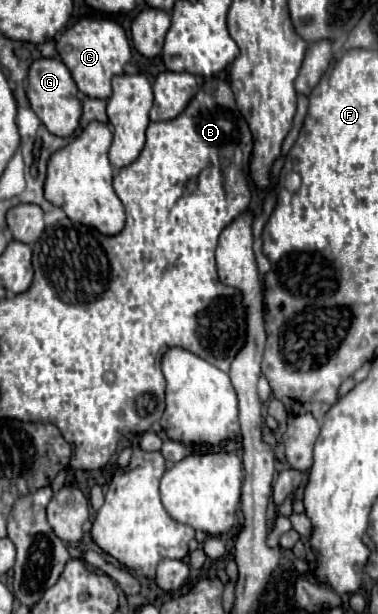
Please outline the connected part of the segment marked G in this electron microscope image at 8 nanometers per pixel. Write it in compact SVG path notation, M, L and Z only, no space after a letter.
M41 58L31 64L27 98L31 102L33 112L39 116L39 120L45 124L45 128L51 134L65 138L77 130L83 108L81 108L81 100L77 96L75 80L73 80L69 68L59 58Z

